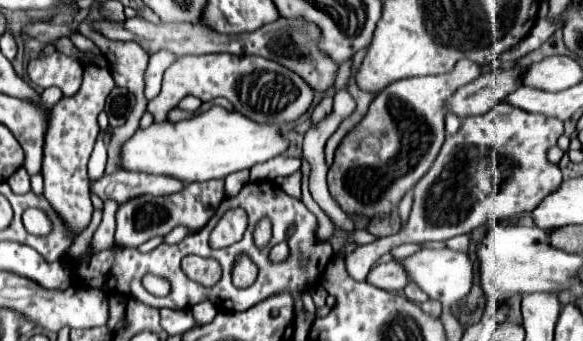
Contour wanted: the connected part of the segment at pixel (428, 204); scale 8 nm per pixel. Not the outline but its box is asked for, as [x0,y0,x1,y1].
[345,104,563,280]

